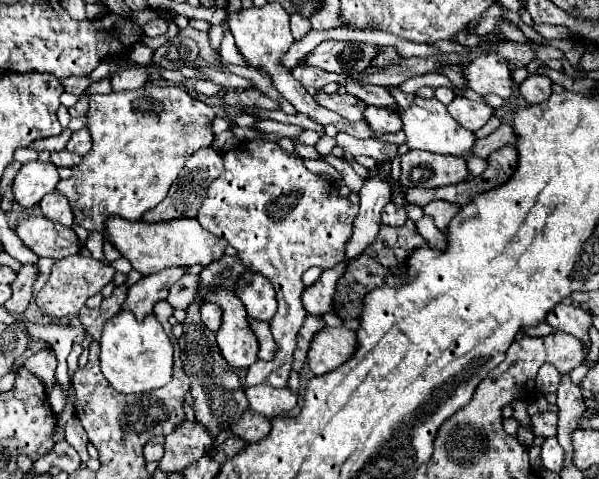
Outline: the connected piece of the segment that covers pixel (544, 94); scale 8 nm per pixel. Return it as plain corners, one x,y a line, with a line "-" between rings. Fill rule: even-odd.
531,74
523,84
521,84
521,96
531,102
531,104
541,104
545,102
551,92
553,92
553,80
547,78
547,76
541,76
541,74

